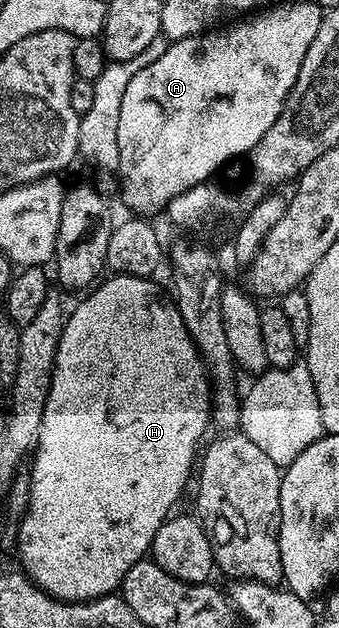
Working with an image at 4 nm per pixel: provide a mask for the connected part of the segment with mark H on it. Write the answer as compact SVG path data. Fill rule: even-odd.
M126 273L109 275L109 278L107 277L108 276L106 276L104 280L92 290L92 292L85 295L90 295L90 297L83 298L82 301L74 307L73 314L70 312L68 316L64 318L62 338L59 339L57 358L54 361L53 382L50 384L50 391L47 395L46 407L43 411L42 425L39 427L35 452L31 457L31 459L33 458L33 474L28 474L27 477L29 483L29 503L23 516L20 518L20 521L22 520L21 534L17 537L17 545L21 548L21 561L25 564L23 569L29 580L35 582L44 593L50 593L52 597L57 597L60 601L90 601L96 597L108 597L116 594L118 590L120 590L121 581L127 575L127 571L131 571L131 567L135 567L135 563L146 560L147 554L153 548L155 531L159 531L161 524L163 524L163 522L174 512L173 504L180 499L181 492L184 491L185 484L189 481L189 476L191 476L192 473L194 476L195 462L199 457L199 446L206 440L205 432L207 432L208 429L211 429L211 378L209 376L209 371L205 368L205 361L201 358L201 352L195 347L195 343L191 339L191 335L183 323L183 315L179 315L177 306L171 300L170 294L166 292L166 290L165 294L164 291L156 285L156 280L148 277L132 277Z

